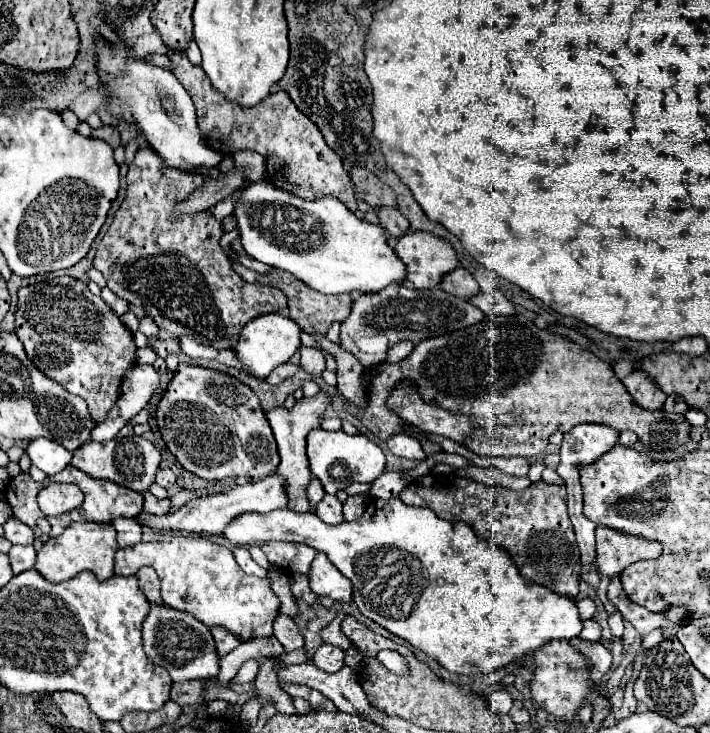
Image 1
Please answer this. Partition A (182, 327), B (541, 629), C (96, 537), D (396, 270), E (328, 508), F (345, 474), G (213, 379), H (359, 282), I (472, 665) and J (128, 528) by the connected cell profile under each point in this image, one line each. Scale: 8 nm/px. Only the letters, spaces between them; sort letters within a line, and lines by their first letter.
A
B I
C
D H
E
F
G
J

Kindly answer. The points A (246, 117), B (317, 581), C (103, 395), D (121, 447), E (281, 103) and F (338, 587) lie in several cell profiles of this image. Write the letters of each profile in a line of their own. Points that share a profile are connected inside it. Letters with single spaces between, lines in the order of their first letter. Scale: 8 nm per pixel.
A E
B F
C
D

